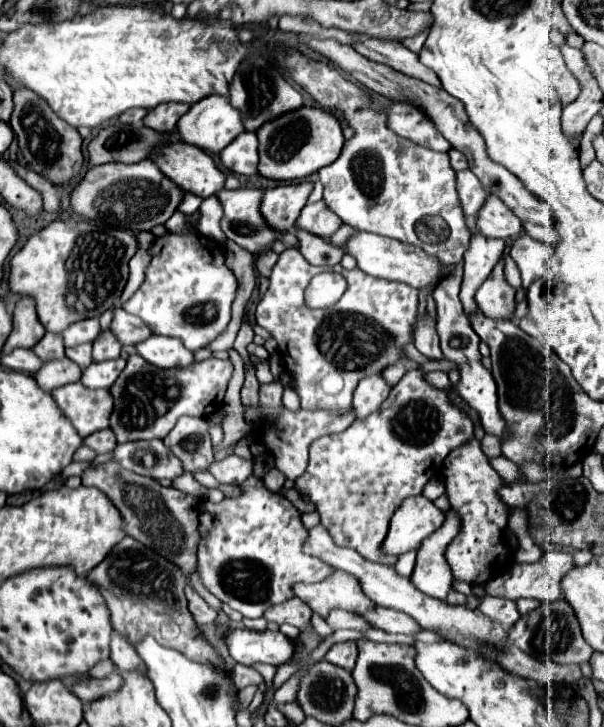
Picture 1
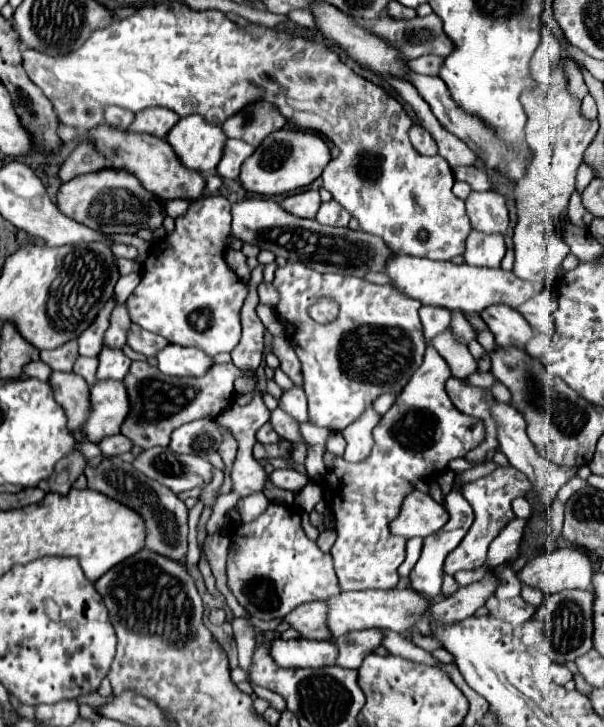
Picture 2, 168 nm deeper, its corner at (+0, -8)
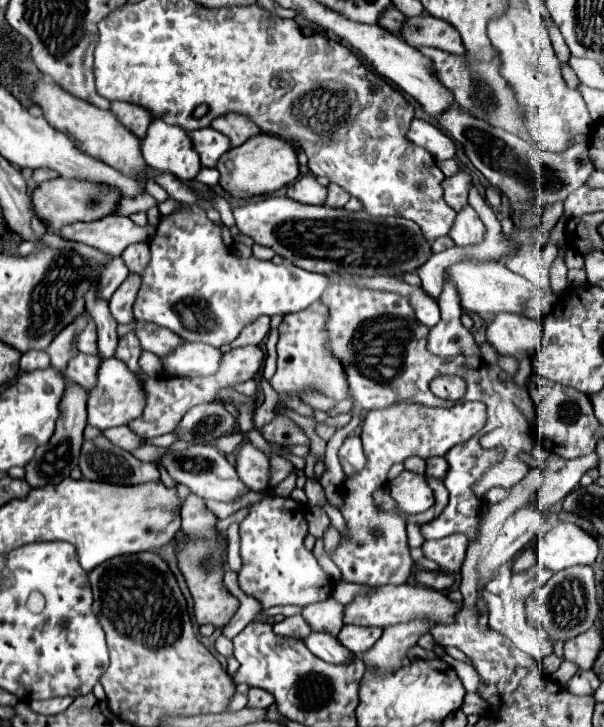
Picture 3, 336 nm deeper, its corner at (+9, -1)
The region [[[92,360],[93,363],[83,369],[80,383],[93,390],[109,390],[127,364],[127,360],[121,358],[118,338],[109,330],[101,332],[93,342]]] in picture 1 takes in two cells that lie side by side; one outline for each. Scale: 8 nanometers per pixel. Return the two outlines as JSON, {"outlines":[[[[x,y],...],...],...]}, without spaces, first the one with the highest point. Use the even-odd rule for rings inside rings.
{"outlines":[[[[106,330],[101,332],[93,342],[92,360],[93,363],[102,363],[121,357],[121,344],[113,335],[113,332]]],[[[121,357],[102,363],[91,363],[86,369],[83,369],[80,383],[88,389],[109,390],[126,364],[127,360]]]]}

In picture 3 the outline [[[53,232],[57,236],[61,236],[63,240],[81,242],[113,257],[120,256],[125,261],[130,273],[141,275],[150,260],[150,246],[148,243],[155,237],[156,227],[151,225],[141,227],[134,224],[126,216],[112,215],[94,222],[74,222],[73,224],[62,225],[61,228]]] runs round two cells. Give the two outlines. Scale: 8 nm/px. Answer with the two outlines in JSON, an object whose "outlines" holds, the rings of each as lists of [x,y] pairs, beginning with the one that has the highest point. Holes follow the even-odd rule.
{"outlines":[[[[112,215],[94,222],[74,222],[62,225],[53,232],[61,236],[63,240],[81,242],[105,254],[117,257],[130,244],[149,243],[155,237],[156,227],[151,225],[141,227],[126,216]]],[[[135,242],[123,250],[120,258],[125,261],[130,273],[141,275],[150,260],[150,246],[147,242]]]]}

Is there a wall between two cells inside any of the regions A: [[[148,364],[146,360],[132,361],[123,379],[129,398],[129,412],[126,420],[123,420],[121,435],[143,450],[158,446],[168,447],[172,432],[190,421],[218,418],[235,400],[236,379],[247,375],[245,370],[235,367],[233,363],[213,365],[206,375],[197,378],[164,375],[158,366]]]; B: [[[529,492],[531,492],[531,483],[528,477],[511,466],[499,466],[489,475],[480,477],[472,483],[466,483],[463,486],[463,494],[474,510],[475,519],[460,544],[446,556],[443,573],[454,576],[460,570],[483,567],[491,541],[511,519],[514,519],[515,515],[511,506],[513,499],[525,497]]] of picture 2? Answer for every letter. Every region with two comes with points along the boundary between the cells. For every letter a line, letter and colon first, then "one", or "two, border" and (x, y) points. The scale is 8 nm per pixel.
A: one
B: one

